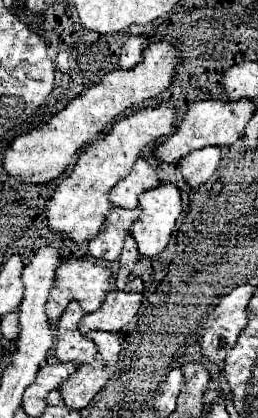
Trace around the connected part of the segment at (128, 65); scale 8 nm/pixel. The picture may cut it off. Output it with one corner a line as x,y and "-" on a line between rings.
129,37
127,43
121,47
121,53
119,53
119,67
121,69
133,69
135,65
139,65
141,61
141,55
143,53
143,43
139,37

